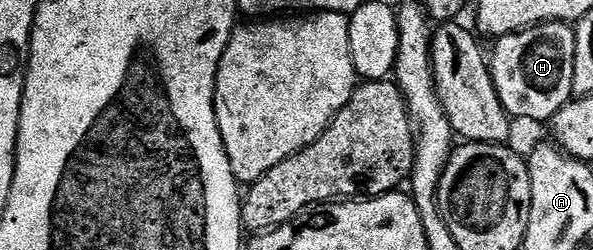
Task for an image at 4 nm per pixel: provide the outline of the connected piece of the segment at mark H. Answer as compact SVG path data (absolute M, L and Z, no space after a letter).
M550 20L544 24L534 24L520 32L500 36L494 41L495 49L489 52L491 77L503 108L508 116L523 120L550 121L573 96L573 58L575 57L575 30L570 23Z

